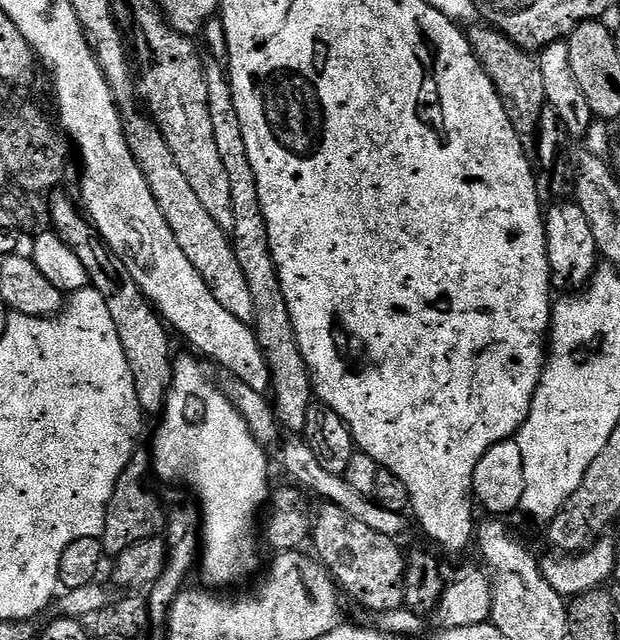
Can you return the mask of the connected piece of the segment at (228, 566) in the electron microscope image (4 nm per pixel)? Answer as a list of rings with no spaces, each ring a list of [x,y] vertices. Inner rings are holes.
[[[190,355],[174,357],[171,393],[167,396],[167,404],[158,421],[159,429],[155,432],[153,472],[160,481],[176,480],[177,483],[188,484],[193,491],[199,492],[197,507],[201,513],[203,551],[201,572],[203,568],[211,584],[231,584],[242,576],[253,575],[259,564],[259,556],[255,553],[255,519],[258,518],[263,504],[265,508],[273,492],[271,464],[267,461],[268,449],[255,439],[230,396],[216,381],[215,385],[207,377],[207,372],[203,369],[204,361],[198,355]]]

